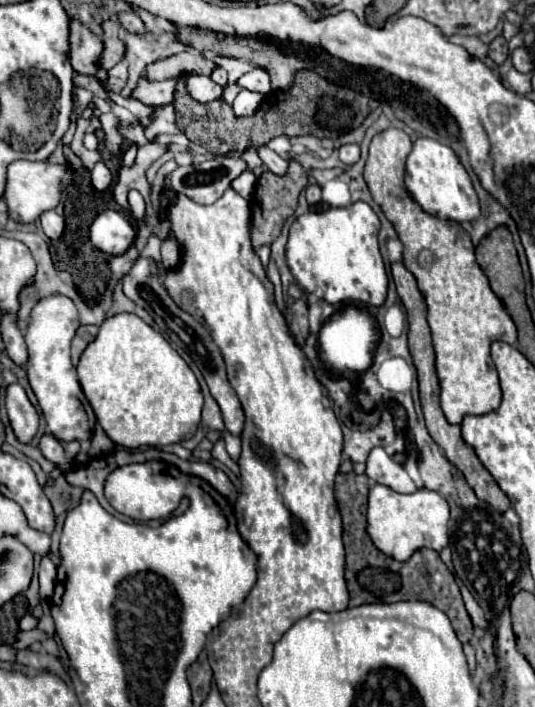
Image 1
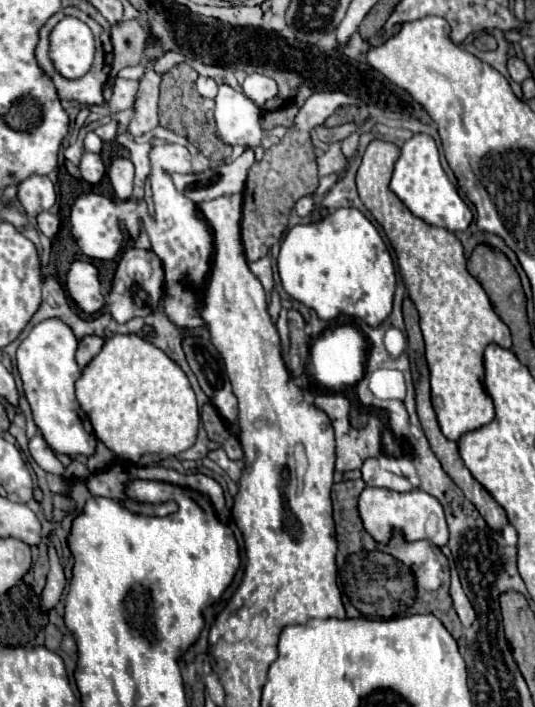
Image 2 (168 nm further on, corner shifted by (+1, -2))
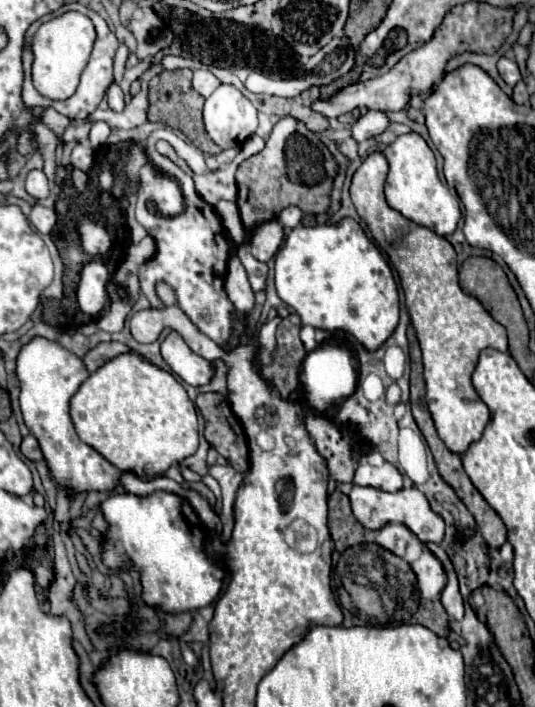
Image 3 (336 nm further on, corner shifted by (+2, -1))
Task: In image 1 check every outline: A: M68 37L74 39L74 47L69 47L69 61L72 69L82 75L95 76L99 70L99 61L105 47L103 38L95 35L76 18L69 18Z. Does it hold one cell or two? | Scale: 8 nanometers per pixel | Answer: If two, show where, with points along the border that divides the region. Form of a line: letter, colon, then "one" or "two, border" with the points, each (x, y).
A: one

